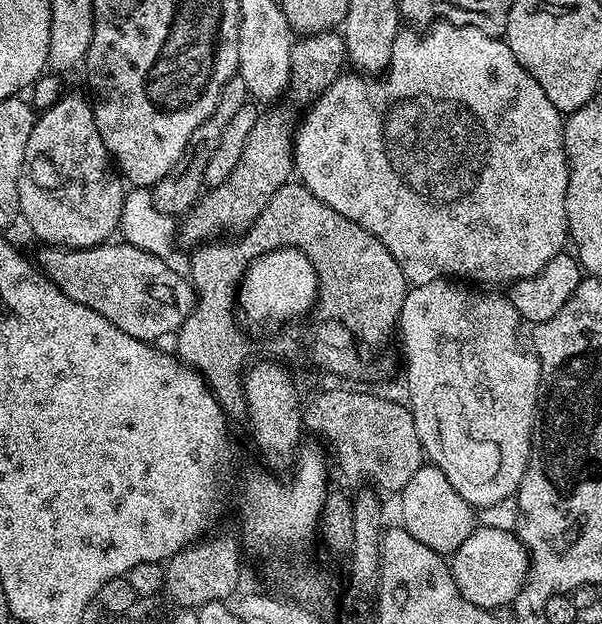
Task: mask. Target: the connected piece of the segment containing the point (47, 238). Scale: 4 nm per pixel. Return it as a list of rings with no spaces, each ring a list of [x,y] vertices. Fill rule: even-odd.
[[[60,98],[53,108],[42,111],[35,119],[35,126],[25,148],[21,164],[20,210],[22,221],[48,246],[62,246],[68,250],[84,250],[108,241],[111,234],[120,229],[123,220],[123,196],[125,182],[107,153],[105,144],[97,132],[95,112],[90,101],[83,98]]]

